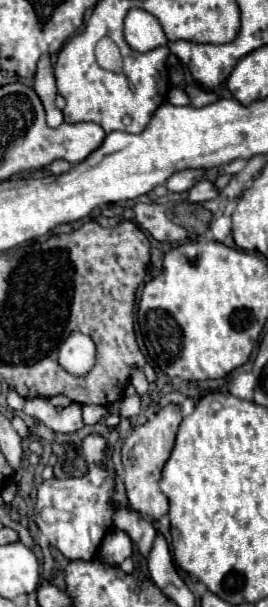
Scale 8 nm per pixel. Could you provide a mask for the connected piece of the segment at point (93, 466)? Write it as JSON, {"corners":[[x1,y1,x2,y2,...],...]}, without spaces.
{"corners":[[91,434,81,442,81,456,87,462,89,472,83,478,51,478,39,486,35,522,39,530,49,538,51,546,55,546,69,560,93,560,103,540,103,534,111,524,115,482,111,478,111,472,103,468,105,454,105,438,99,434]]}

